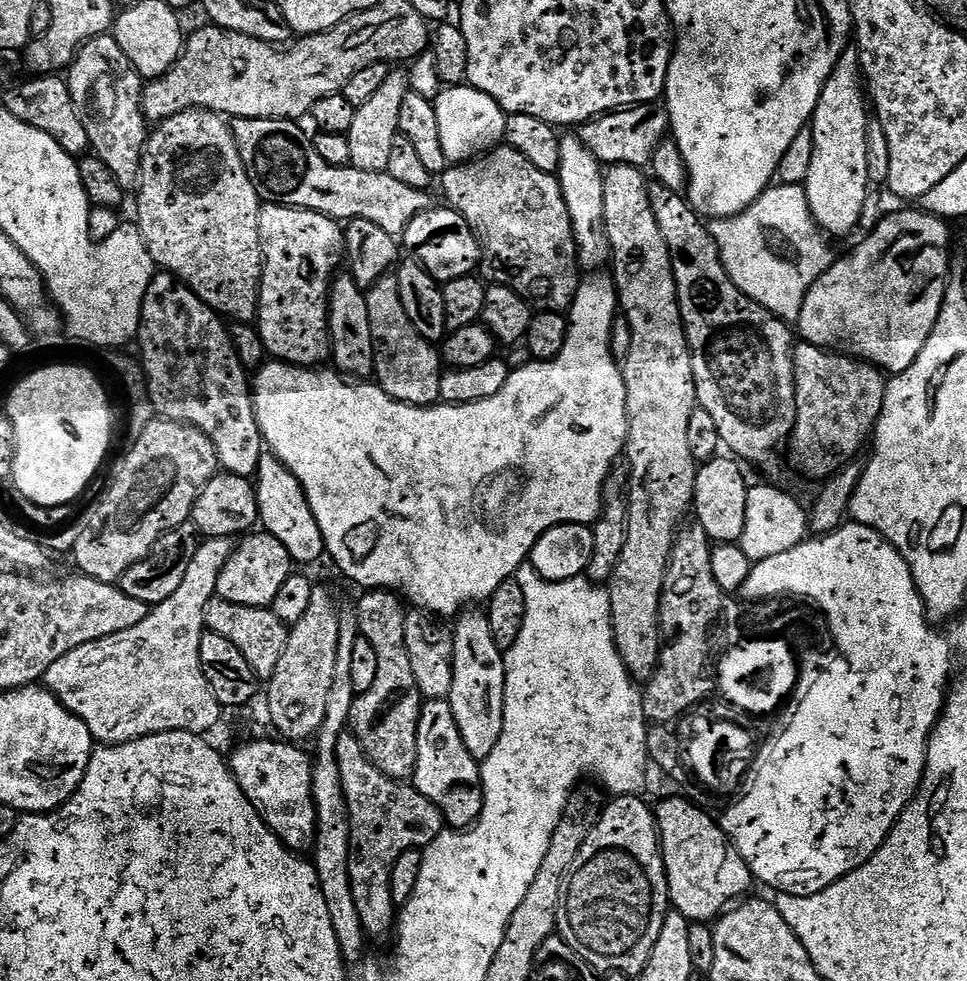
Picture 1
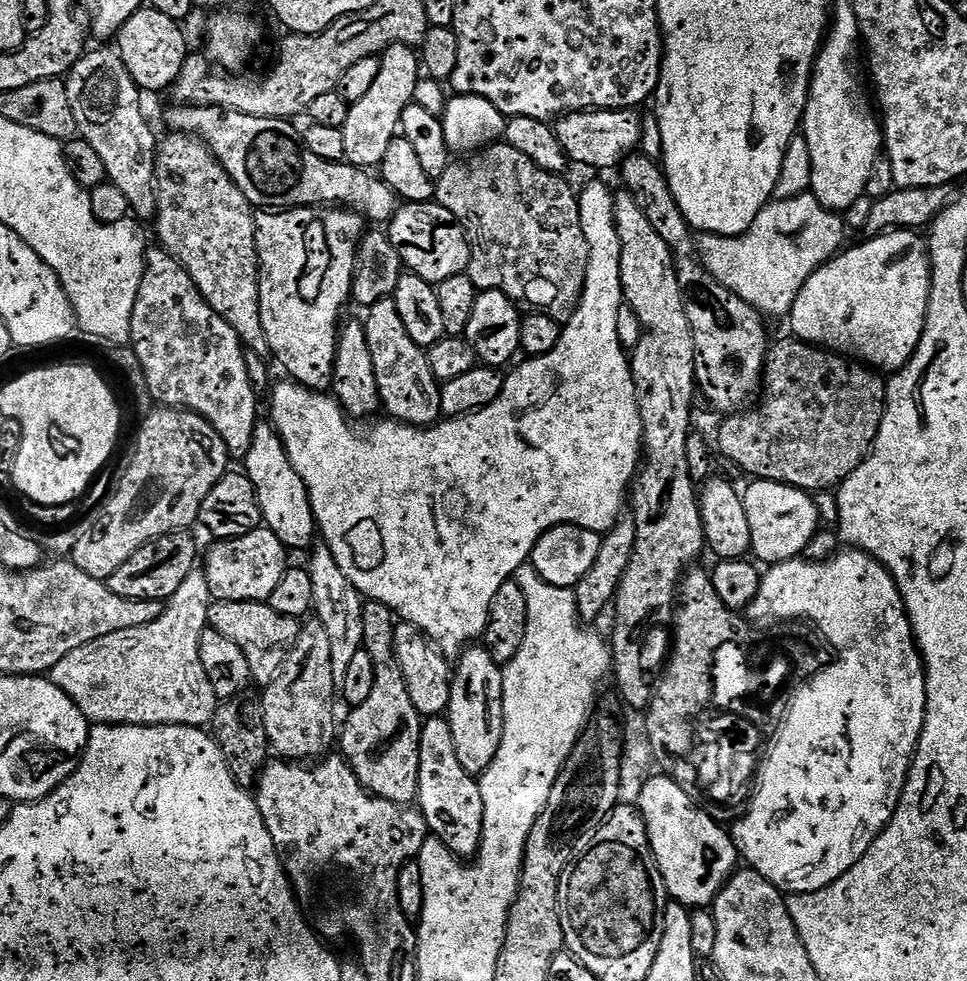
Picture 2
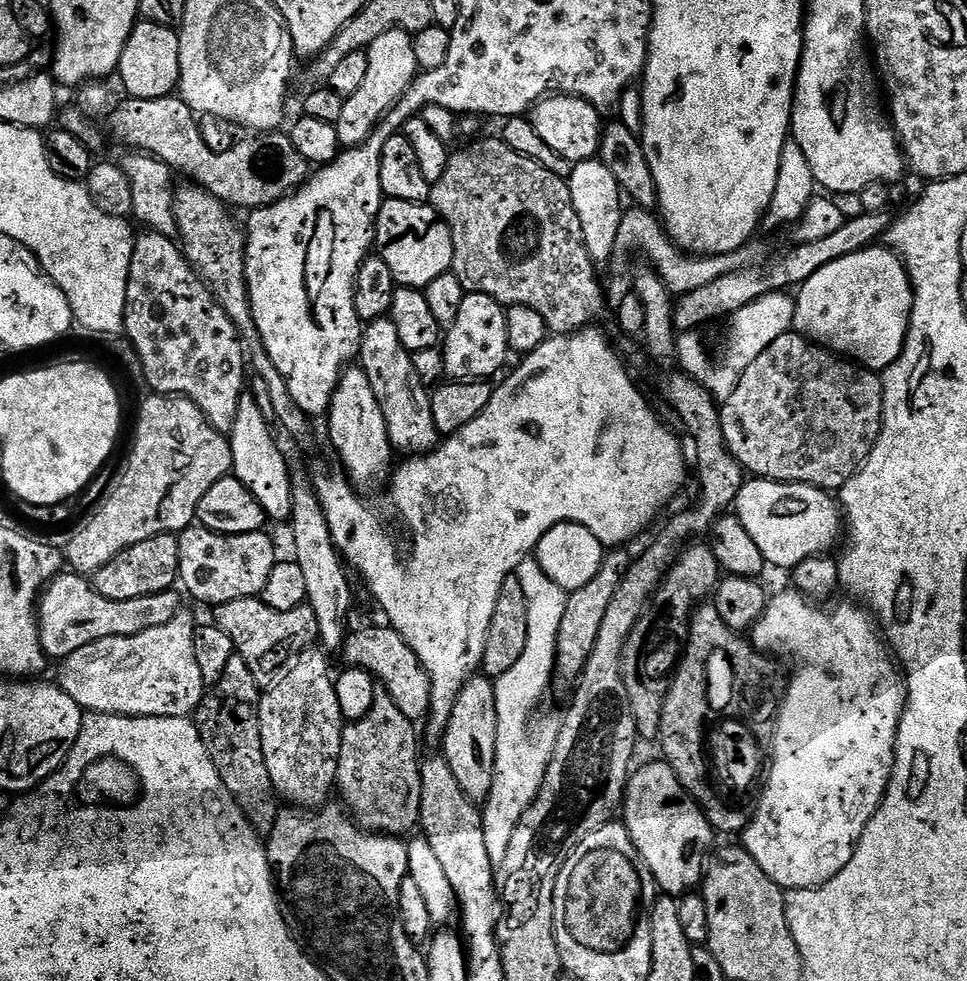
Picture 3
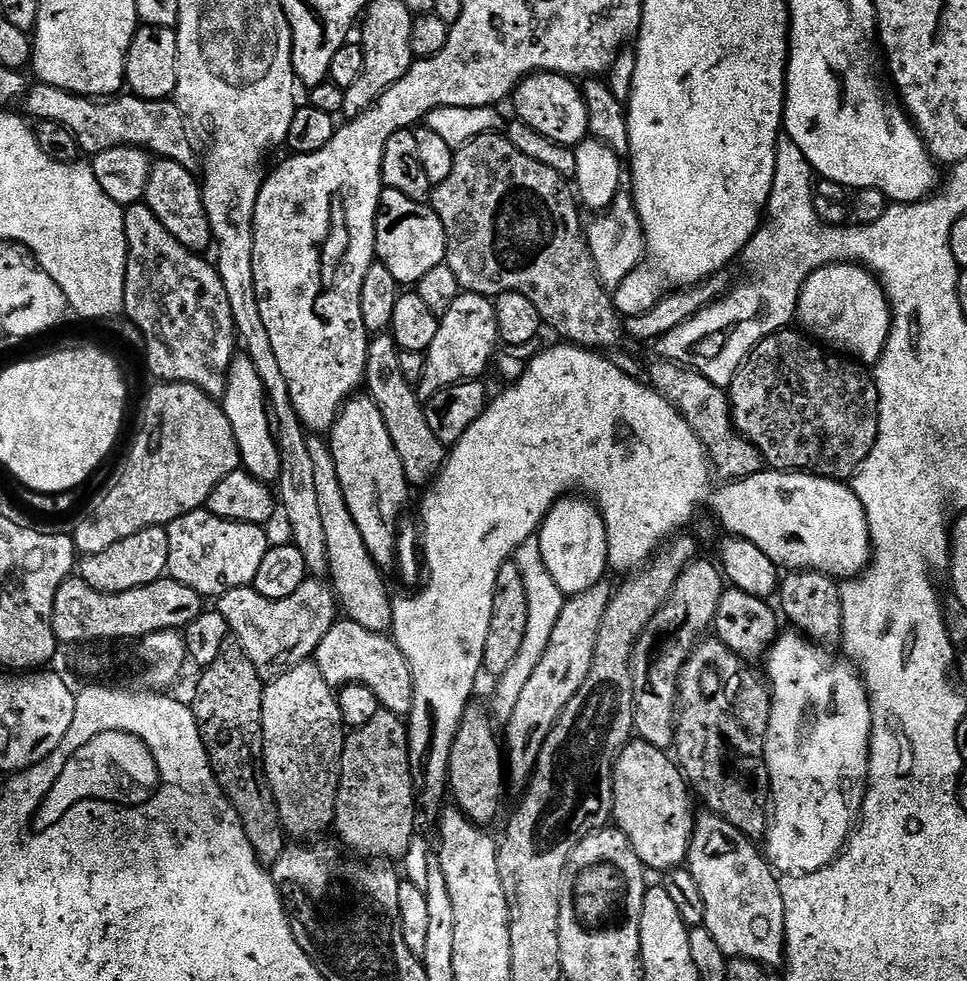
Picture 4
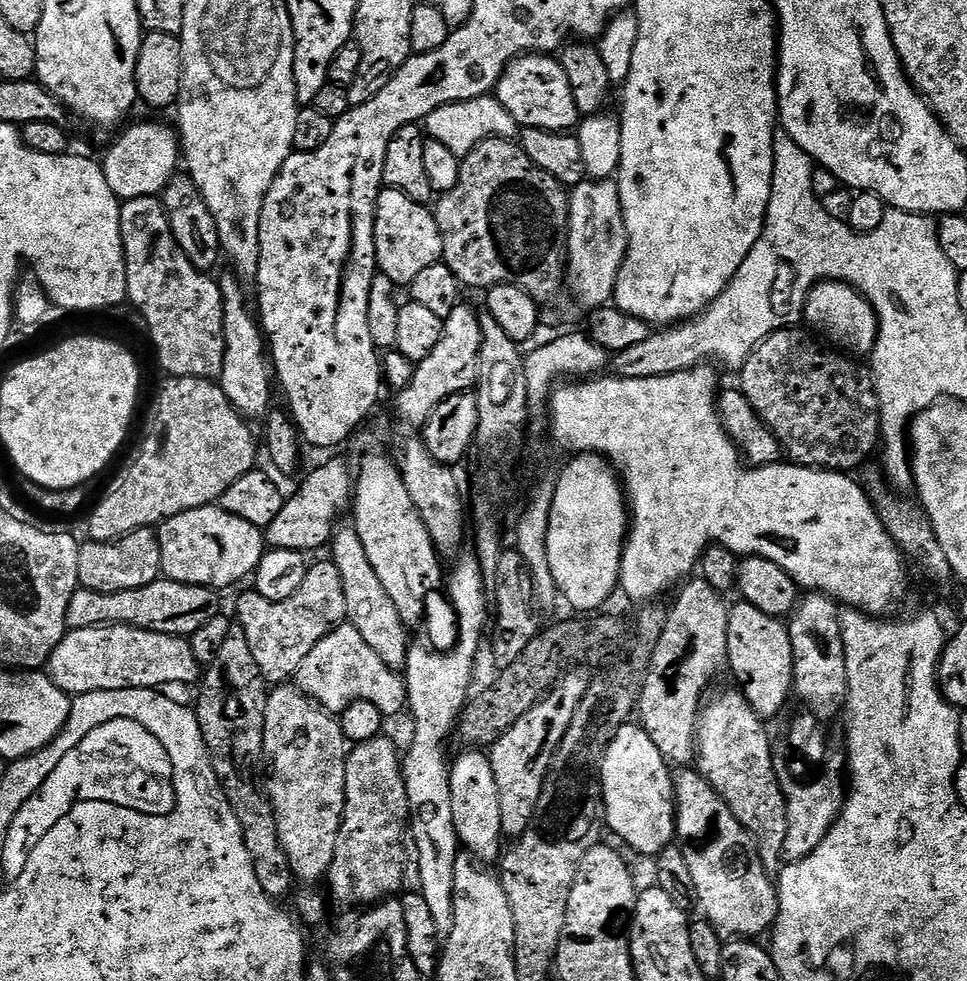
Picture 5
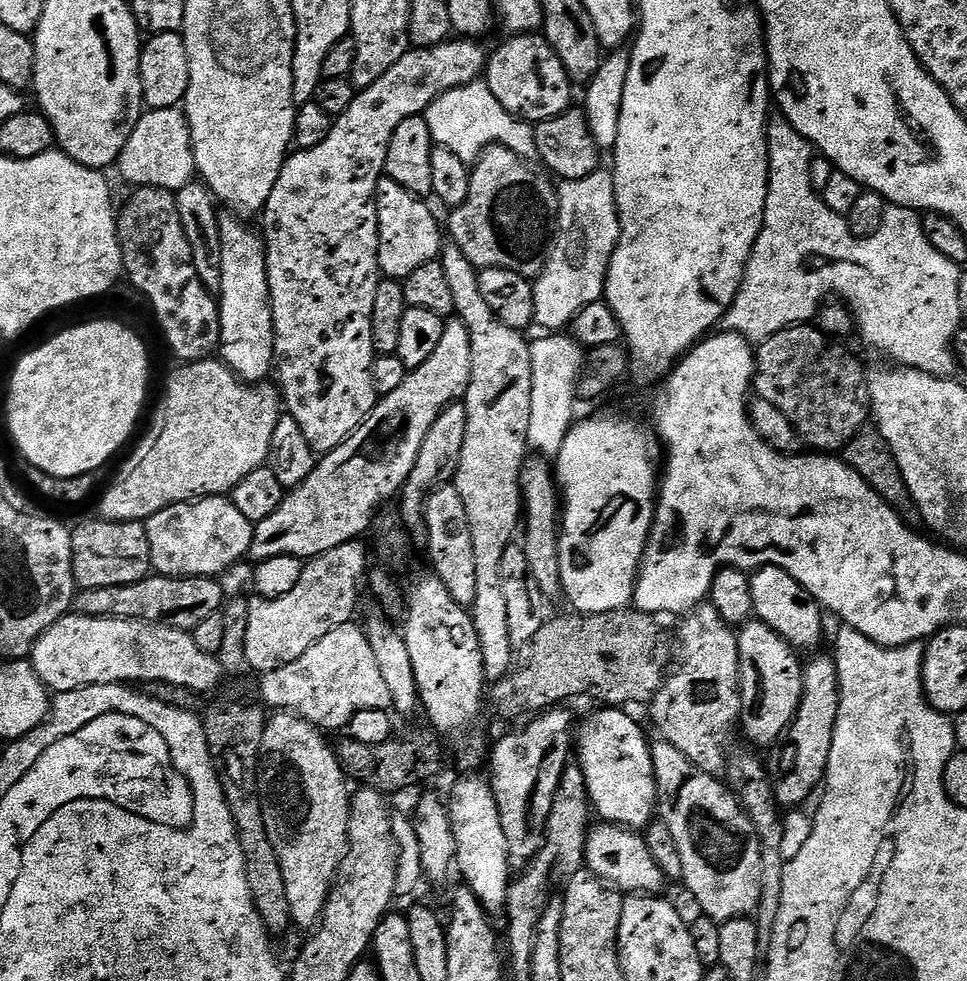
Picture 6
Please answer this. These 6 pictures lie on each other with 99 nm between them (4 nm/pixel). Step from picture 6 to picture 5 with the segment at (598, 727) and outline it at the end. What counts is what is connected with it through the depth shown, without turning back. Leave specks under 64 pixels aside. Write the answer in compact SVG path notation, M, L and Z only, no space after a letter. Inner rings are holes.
M639 723L621 724L614 739L608 743L604 759L600 761L600 785L604 789L604 815L606 828L620 840L625 840L640 856L655 858L665 847L677 839L676 834L676 786L674 772L669 761L654 746L654 741Z

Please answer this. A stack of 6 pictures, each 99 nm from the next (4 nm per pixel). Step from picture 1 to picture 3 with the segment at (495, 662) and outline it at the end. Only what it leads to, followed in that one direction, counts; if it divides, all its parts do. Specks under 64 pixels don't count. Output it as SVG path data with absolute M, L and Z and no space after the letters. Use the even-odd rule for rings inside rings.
M487 675L473 676L460 691L448 723L448 731L442 737L443 744L445 759L455 770L464 792L474 801L487 801L492 795L496 777L498 746L498 698L495 683Z

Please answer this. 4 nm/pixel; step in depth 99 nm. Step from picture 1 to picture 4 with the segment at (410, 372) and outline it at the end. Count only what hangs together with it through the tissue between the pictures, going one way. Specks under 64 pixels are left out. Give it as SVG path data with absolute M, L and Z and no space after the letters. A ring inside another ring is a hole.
M391 334L377 335L368 346L366 388L372 399L376 401L378 410L382 410L382 418L386 418L386 426L390 426L390 436L394 438L398 458L402 458L402 466L408 475L409 485L416 486L424 483L427 485L443 472L449 449L433 430L429 413L426 408L424 412L419 398L416 397L417 389L403 373L401 353L402 350L396 345L396 339Z

